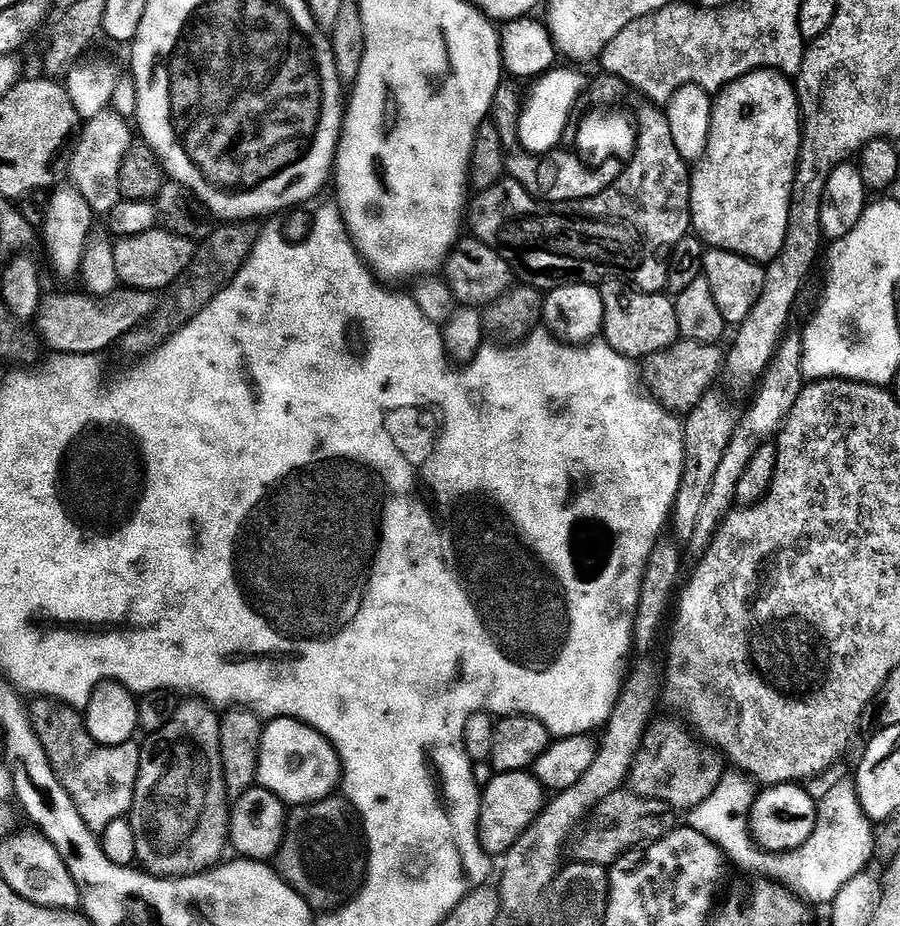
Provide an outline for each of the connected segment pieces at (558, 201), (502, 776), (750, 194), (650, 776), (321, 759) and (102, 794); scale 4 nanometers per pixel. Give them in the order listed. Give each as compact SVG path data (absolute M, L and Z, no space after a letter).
M502 82L494 94L494 102L490 118L498 126L498 134L502 134L502 146L508 157L506 172L511 179L520 185L536 200L546 204L561 206L572 200L587 199L598 195L625 172L625 165L613 159L602 162L594 170L580 158L575 151L553 150L547 154L533 154L525 151L520 144L520 114L522 111L522 96L516 93L516 88L508 82Z
M531 771L501 772L493 775L488 785L483 785L480 794L480 845L489 857L503 857L508 848L527 828L540 817L546 803L546 789Z
M775 70L747 72L717 96L711 101L707 151L690 176L691 227L705 245L708 243L709 249L721 248L723 252L736 252L748 260L770 262L784 249L788 232L788 198L792 184L797 181L796 162L800 158L802 139L800 101L796 99L793 81Z
M658 720L649 723L644 731L644 740L640 743L636 761L632 763L631 791L662 800L674 810L694 809L719 786L722 779L721 757L711 747L701 743L691 731L688 733L678 721Z
M278 716L263 725L256 779L259 787L279 796L285 805L313 804L333 795L342 784L342 765L336 747L301 720Z
M36 698L32 702L27 709L32 730L42 744L42 750L46 750L46 758L50 760L58 782L80 811L82 822L91 832L100 834L110 822L125 819L138 800L136 783L141 745L136 742L118 746L99 744L90 734L81 709L51 698Z

